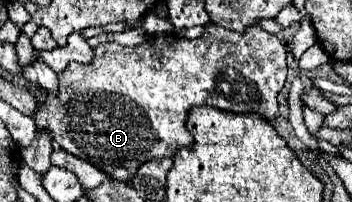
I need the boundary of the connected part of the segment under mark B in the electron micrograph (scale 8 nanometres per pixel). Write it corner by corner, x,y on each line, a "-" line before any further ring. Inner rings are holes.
206,25
206,31
198,39
186,39
186,37
176,37
174,33
166,33
166,35
160,35
160,37
150,37
148,41
144,41
142,45
136,45
136,47
124,47
124,45
118,45
118,43
112,43
112,41
110,43
100,43
94,49
92,63
88,63
88,65
70,63
66,67
66,71
60,73
60,89
58,89
58,93
46,97
44,105
34,115
34,121
36,121
38,129
42,129
42,127
50,129
52,139
58,141
64,151
68,151
68,153
72,153
72,155
76,155
76,157
80,157
84,161
90,161
92,165
96,165
98,169
102,169
104,173
108,173
116,181
128,181
128,179
134,177
136,169
142,163
146,163
146,161
150,161
154,157
172,157
176,153
176,149
194,143
192,135
186,129
186,117
188,117
192,107
208,105
208,107
216,107
216,109
230,111
230,113
258,113
264,121
274,121
278,117
278,99
276,99
276,95
284,87
284,81
286,81
286,49
276,39
276,35
266,33
260,25
252,25
252,29
246,29
244,33
232,33
230,29
224,29
224,27
218,27
218,25

